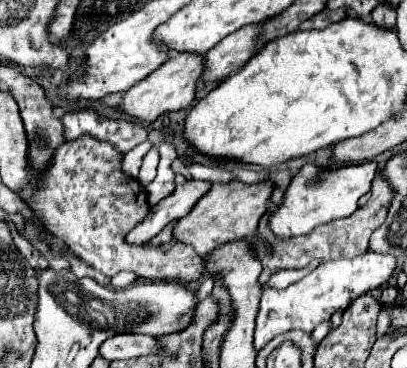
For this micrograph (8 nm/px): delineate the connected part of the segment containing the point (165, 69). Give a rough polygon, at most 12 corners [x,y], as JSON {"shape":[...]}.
{"shape":[[170,55],[116,109],[156,121],[194,101],[204,57]]}

